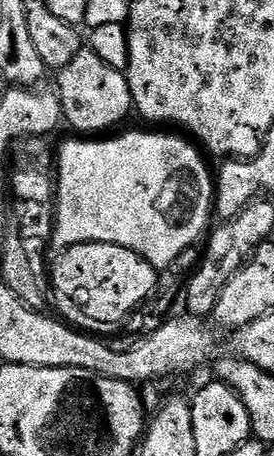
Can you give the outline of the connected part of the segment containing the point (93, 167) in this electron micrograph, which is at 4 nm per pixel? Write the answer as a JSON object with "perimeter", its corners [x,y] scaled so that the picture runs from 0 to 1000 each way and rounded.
{"perimeter":[[[456,292],[445,300],[409,300],[281,305],[296,309],[252,309],[226,327],[219,320],[201,344],[208,445],[186,513],[197,548],[219,550],[259,537],[358,529],[464,542],[566,586],[628,583],[646,561],[708,544],[766,500],[763,467],[770,476],[785,458],[785,397],[770,386],[770,371],[763,379],[745,349],[719,338],[723,320],[686,318],[672,298],[661,303],[613,300],[602,292]]]}

